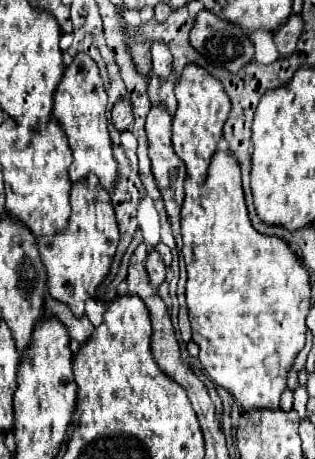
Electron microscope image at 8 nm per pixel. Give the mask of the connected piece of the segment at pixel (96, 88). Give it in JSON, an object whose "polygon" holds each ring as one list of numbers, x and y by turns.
{"polygon":[[78,54,74,62,66,68,62,82,54,94,54,118,66,132,70,150,72,150,72,166,70,166,70,180,82,182,88,174,96,174,100,186,112,194,116,180,118,180,118,164,112,154,112,140,108,134,108,120,106,120,106,92,102,86,102,78,98,74,96,62,86,56]]}

